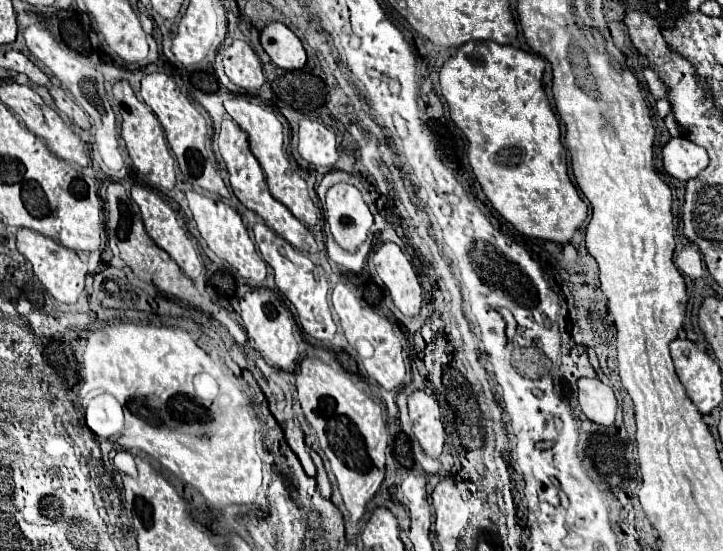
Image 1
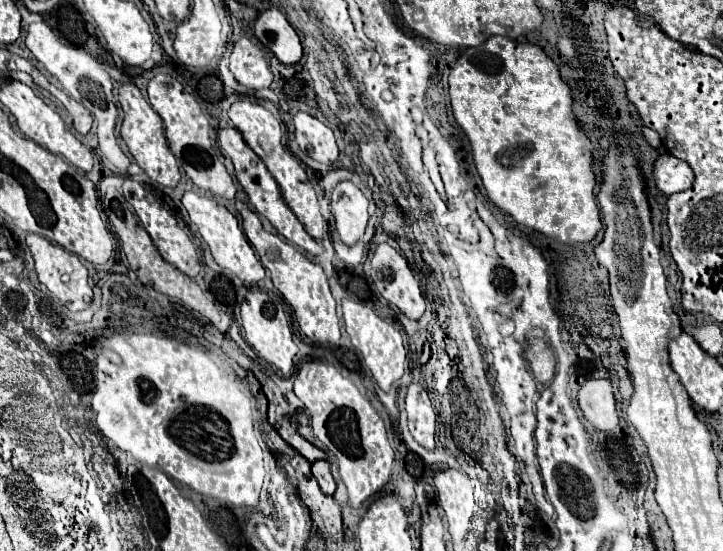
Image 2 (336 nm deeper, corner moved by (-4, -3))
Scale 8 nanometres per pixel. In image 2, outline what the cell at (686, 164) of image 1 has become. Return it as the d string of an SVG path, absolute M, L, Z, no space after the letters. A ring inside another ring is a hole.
M664 153L656 159L654 183L656 183L658 191L662 191L664 195L684 191L692 185L692 181L694 181L694 173L692 173L690 165L686 165L684 161L680 161L668 153Z

